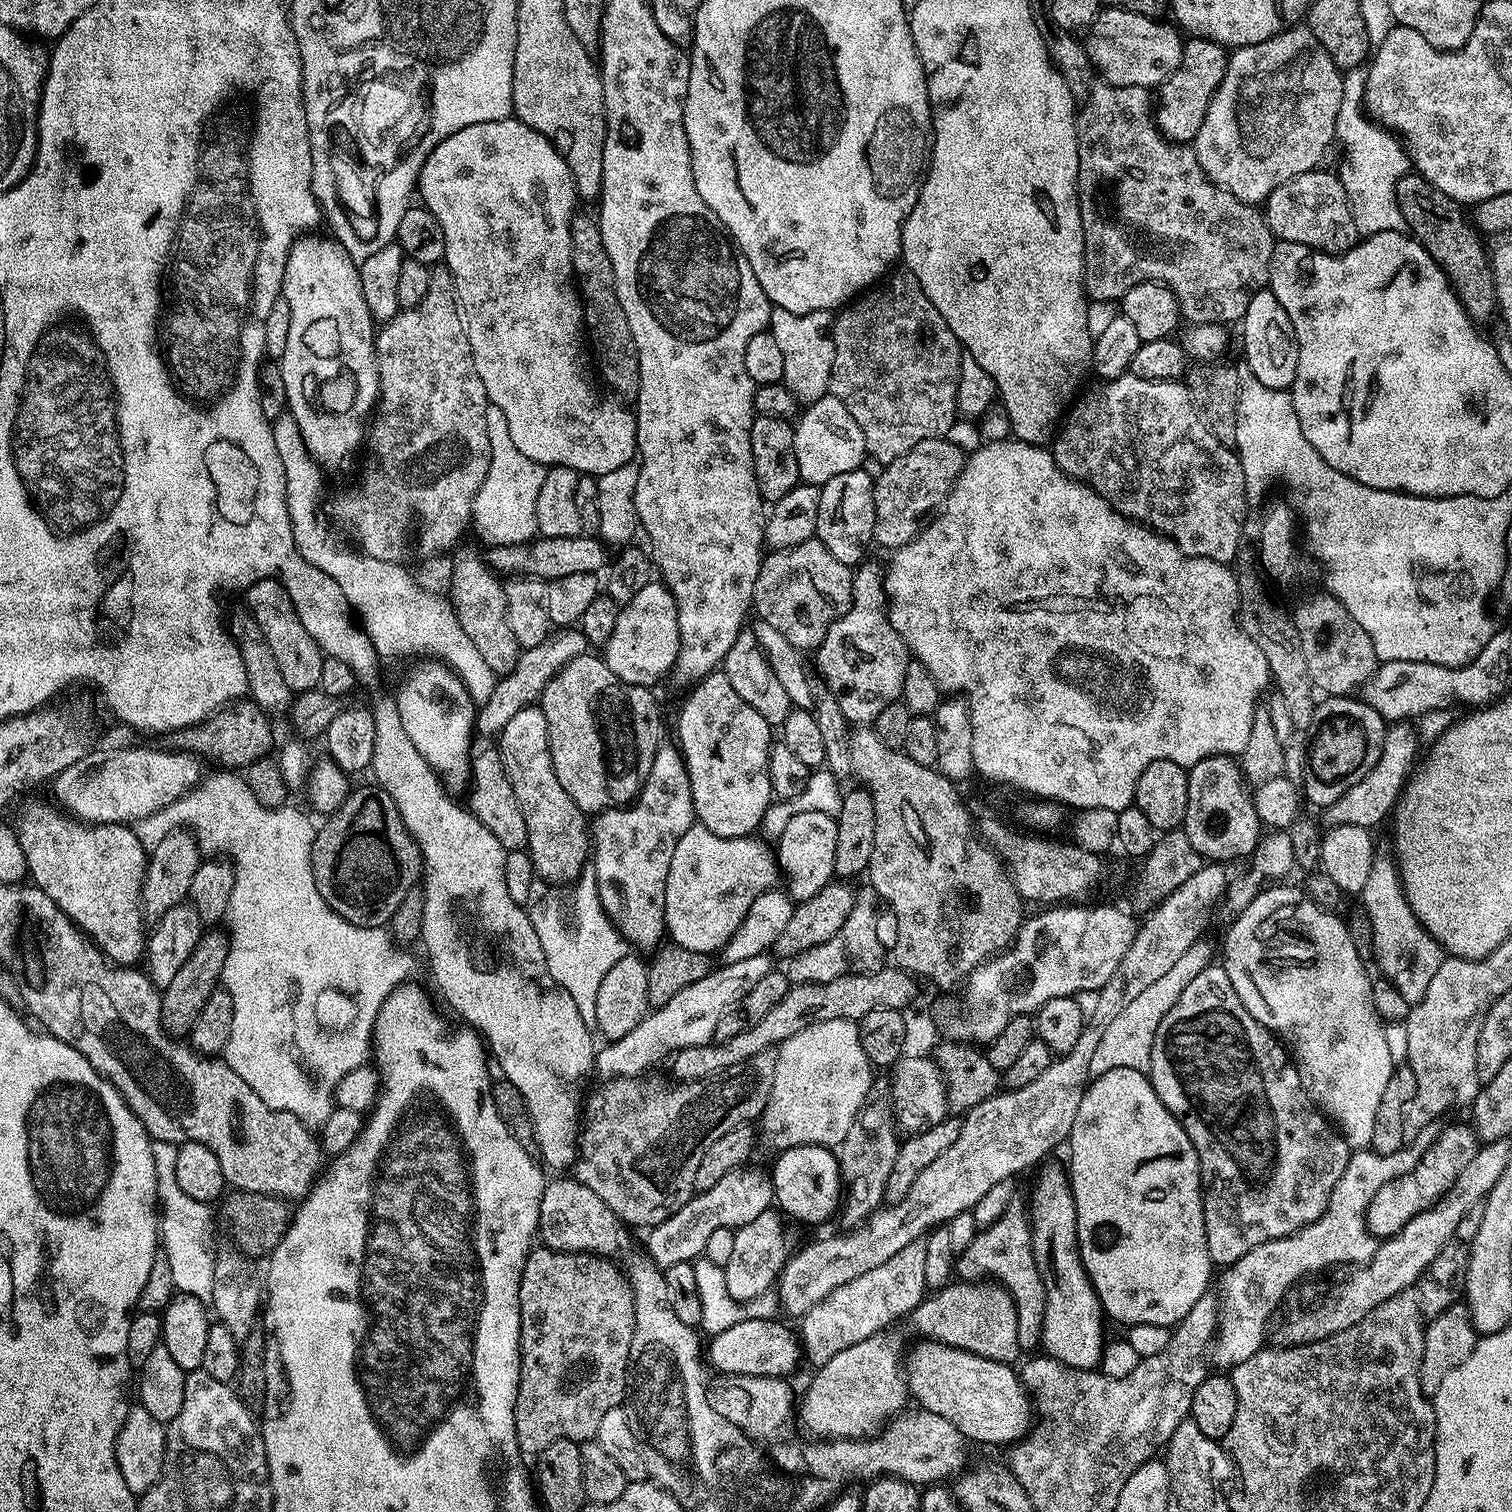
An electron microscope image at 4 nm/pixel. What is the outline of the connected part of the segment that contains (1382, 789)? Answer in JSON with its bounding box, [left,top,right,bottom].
[1322,723,1418,830]

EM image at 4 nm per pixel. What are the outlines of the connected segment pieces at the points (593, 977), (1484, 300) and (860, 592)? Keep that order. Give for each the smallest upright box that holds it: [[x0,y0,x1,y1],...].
[[530,875,630,1022],[1396,174,1498,322],[814,559,910,726]]

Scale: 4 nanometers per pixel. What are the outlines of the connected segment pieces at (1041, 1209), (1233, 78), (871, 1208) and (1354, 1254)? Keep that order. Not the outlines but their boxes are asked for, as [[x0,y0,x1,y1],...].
[[1030,1163,1106,1369],[1194,26,1343,206],[838,1099,902,1230],[1214,1123,1439,1369]]

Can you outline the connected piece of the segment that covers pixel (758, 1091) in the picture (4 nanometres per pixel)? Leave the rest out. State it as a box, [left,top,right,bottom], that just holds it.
[574,1048,776,1230]

